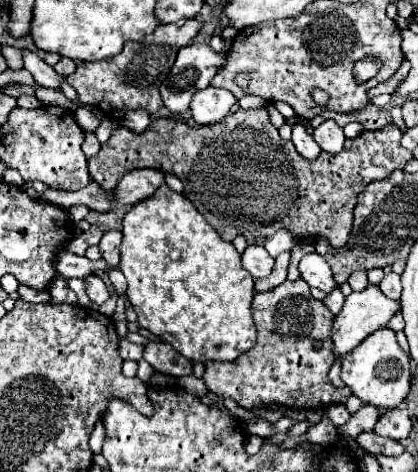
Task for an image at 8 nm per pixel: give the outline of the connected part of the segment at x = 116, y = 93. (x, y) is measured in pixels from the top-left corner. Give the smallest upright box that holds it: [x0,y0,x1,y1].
[68,19,200,117]

